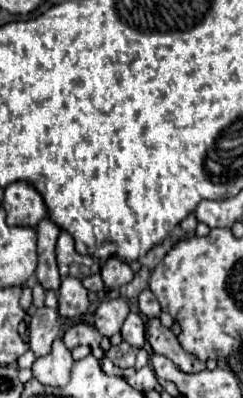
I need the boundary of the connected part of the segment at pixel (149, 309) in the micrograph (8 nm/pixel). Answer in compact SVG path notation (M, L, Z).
M143 290L143 292L139 294L139 310L141 310L141 314L145 314L147 318L159 318L161 306L159 306L157 296L155 296L151 290Z

